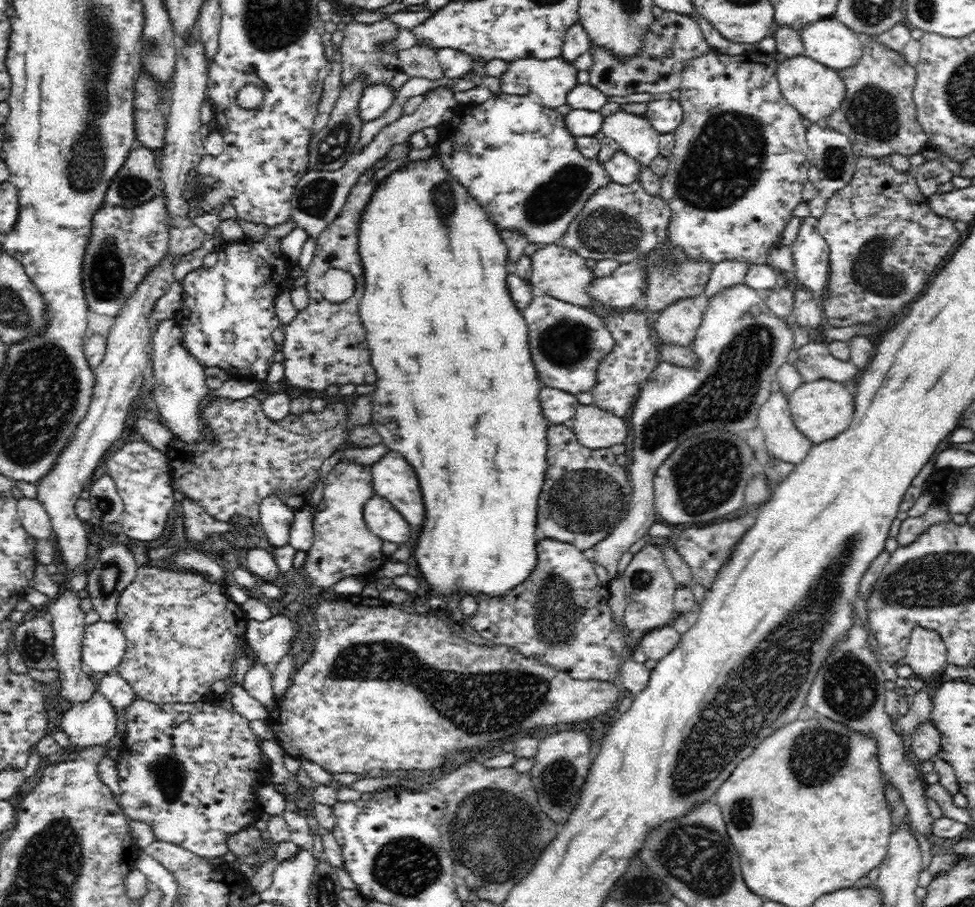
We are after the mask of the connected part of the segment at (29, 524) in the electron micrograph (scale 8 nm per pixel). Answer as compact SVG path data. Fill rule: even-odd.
M22 497L17 500L17 513L26 532L34 538L51 539L53 528L49 520L49 514L38 499Z

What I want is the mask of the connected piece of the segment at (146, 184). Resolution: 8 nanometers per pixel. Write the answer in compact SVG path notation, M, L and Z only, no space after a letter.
M135 146L112 178L104 202L130 208L160 195L164 184L157 155L152 149Z

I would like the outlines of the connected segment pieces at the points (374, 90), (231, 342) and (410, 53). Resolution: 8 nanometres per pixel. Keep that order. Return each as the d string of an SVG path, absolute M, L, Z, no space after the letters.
M388 82L370 84L364 88L358 103L360 119L364 123L380 118L390 108L395 94L388 87Z
M289 219L276 226L266 226L265 236L260 238L258 242L253 241L252 244L248 244L248 246L242 239L231 244L224 244L222 248L217 250L218 261L214 266L211 268L202 266L199 269L186 274L183 280L183 307L177 312L174 317L174 321L176 321L177 326L179 326L179 330L181 331L181 346L185 348L185 352L187 352L187 354L191 354L191 356L193 356L193 358L195 358L195 360L197 360L197 362L199 362L202 366L218 366L218 368L226 370L233 378L247 378L253 380L266 379L266 375L271 364L279 358L280 347L274 343L274 340L272 339L272 332L274 332L276 328L283 327L275 313L275 300L282 290L284 290L282 283L289 277L289 272L292 268L288 252L283 250L282 245L280 245L280 240L282 240L281 238L284 236L290 236L290 232L294 227L296 227L295 222Z
M414 45L413 47L401 50L399 53L400 65L402 70L408 76L416 78L429 78L430 80L438 80L444 76L444 71L441 69L437 49L426 47L424 45Z

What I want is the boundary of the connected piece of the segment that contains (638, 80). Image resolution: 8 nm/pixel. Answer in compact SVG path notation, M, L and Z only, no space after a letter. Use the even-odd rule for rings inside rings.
M663 11L650 24L649 30L644 34L644 46L640 52L628 60L621 62L605 48L591 44L592 66L589 68L589 83L609 96L628 96L636 92L650 92L650 94L664 94L667 96L672 90L680 88L684 67L688 60L712 52L700 30L700 25L692 16L676 12Z

